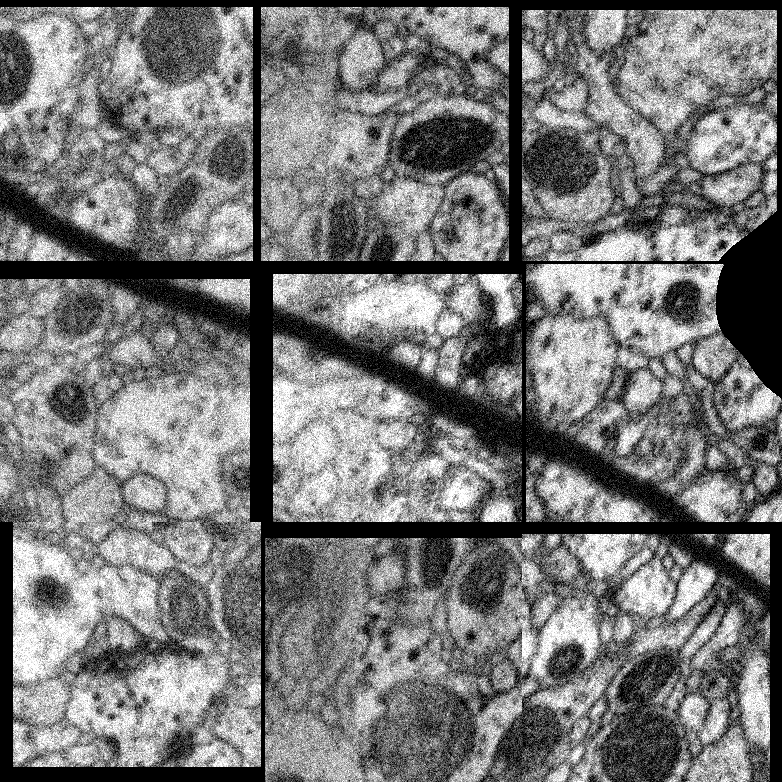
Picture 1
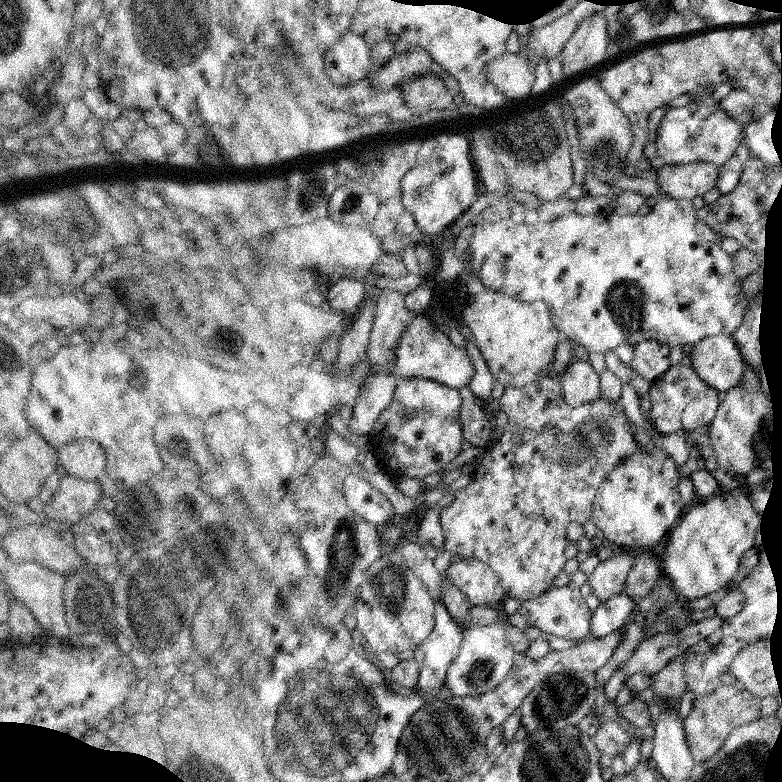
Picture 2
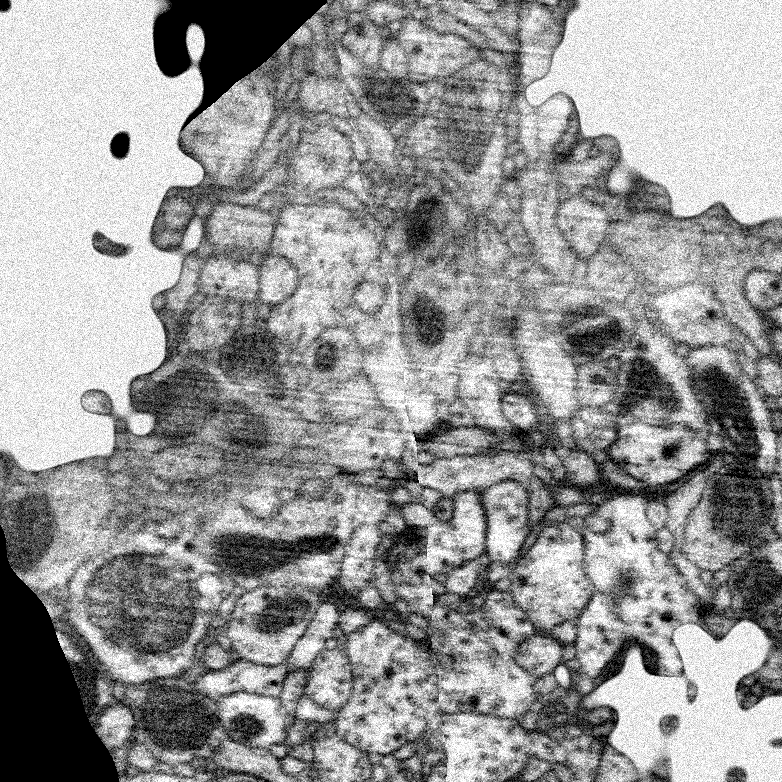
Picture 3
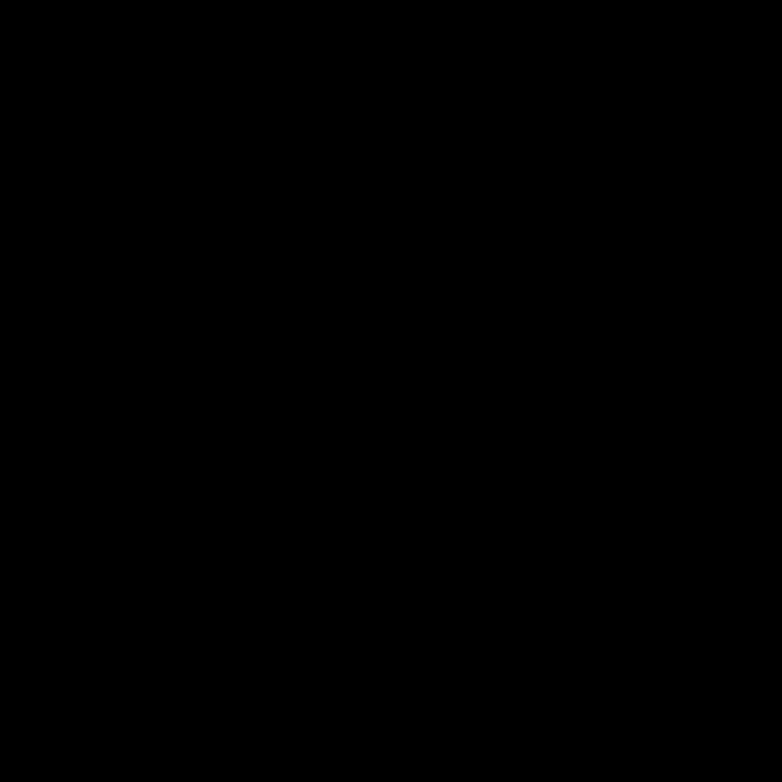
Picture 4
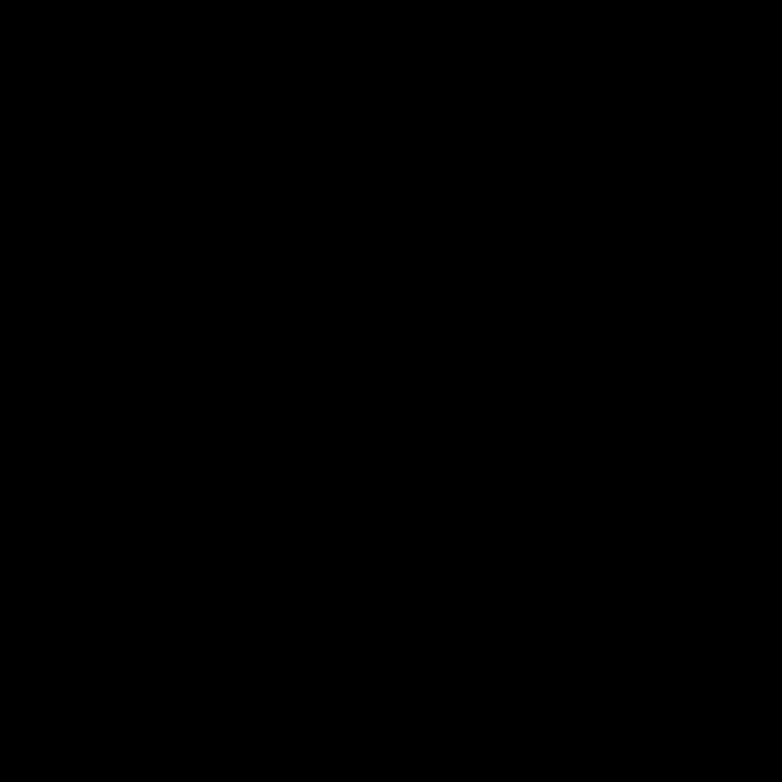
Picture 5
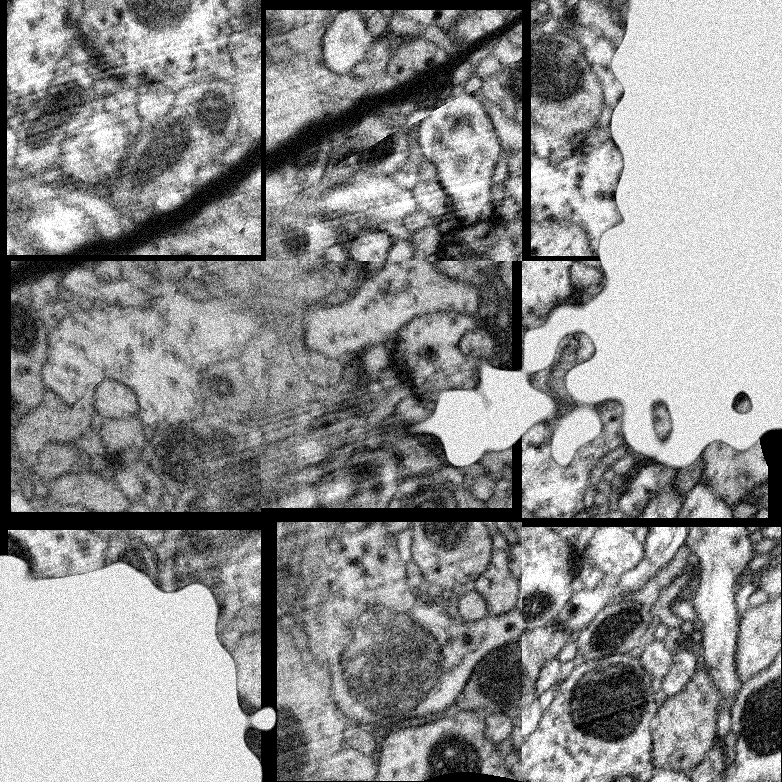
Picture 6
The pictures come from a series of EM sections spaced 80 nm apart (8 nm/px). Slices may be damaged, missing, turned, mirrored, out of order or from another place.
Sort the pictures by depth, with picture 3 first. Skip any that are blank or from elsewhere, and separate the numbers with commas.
3, 2, 1, 6

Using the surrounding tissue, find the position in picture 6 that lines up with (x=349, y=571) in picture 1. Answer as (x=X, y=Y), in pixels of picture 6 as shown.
(x=290, y=488)

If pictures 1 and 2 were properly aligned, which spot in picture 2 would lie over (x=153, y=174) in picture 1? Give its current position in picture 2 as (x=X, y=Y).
(x=138, y=153)

